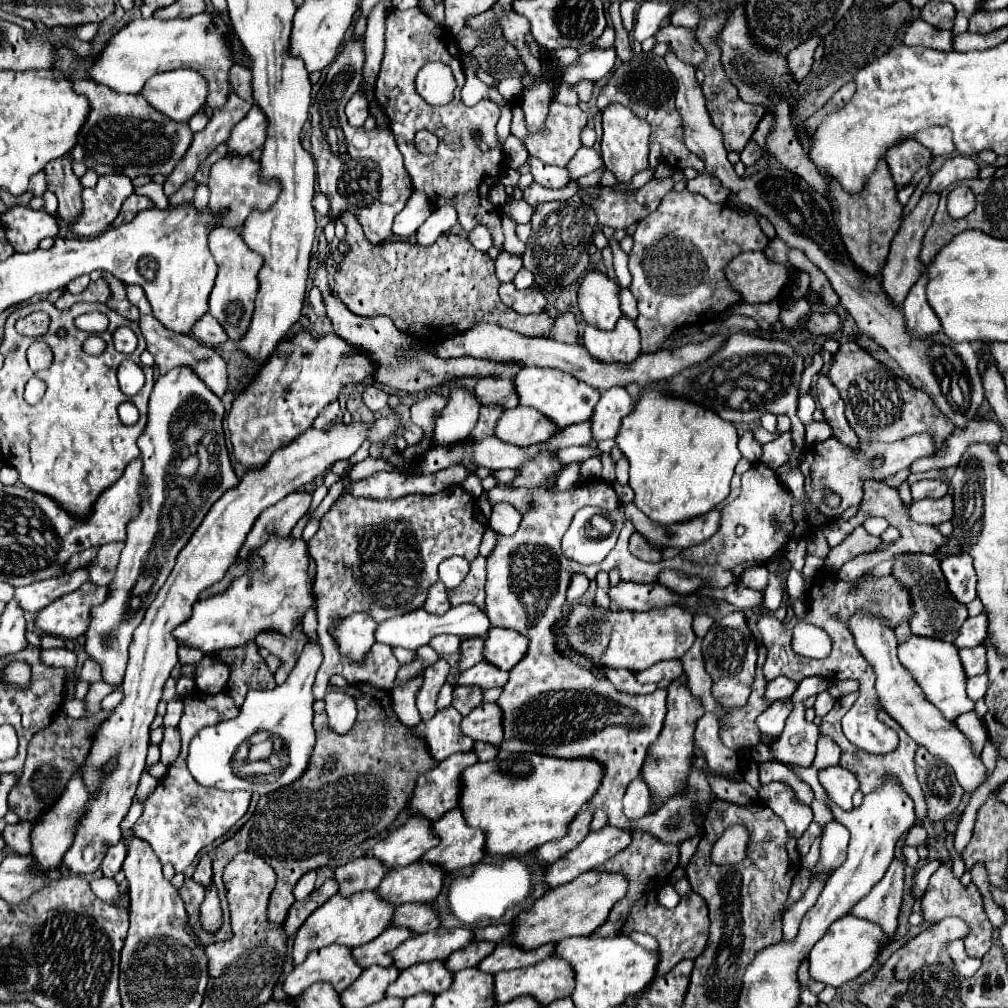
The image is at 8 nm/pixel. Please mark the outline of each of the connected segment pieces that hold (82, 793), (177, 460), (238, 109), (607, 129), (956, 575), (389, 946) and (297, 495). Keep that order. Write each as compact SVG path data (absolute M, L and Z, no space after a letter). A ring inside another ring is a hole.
M77 773L69 781L67 789L63 791L63 797L59 797L59 801L51 809L47 809L47 813L41 813L39 821L33 823L33 827L31 827L33 829L31 831L31 841L33 841L31 855L33 855L37 871L45 871L45 869L57 867L61 863L63 853L69 849L69 845L73 841L75 825L77 825L77 819L81 817L81 811L83 811L83 805L87 799L89 799L89 791L85 789L85 785L81 781L81 773Z
M187 367L161 375L151 391L147 429L137 441L147 485L143 489L143 509L127 527L125 549L121 551L115 579L109 585L107 603L93 609L93 619L85 633L85 649L101 665L103 681L107 683L121 683L133 631L143 621L157 589L169 577L177 553L187 545L209 507L239 483L223 437L223 415L221 399Z
M233 91L227 97L227 103L223 107L217 107L213 111L211 121L207 123L207 127L201 133L195 133L191 149L183 155L183 159L179 161L179 165L173 169L171 177L165 179L163 189L165 195L175 193L187 179L193 179L197 167L205 161L205 157L221 143L227 141L229 131L233 125L237 125L251 109L253 105L239 99Z
M615 103L609 105L603 111L603 139L601 139L601 157L605 163L605 169L611 171L619 183L629 185L631 179L639 173L649 169L647 163L647 153L649 153L649 125L635 117L627 107Z
M957 553L957 555L945 555L941 559L941 569L947 579L947 587L953 593L953 597L961 603L971 603L977 593L975 593L975 567L973 567L973 557L967 553Z
M389 927L389 929L385 929L377 939L373 939L373 941L369 941L369 943L365 943L365 945L359 945L359 947L355 947L353 949L353 957L355 957L355 961L363 967L363 969L367 969L367 967L371 967L371 965L381 965L381 967L387 967L387 965L391 965L393 963L393 959L391 959L391 951L395 949L395 947L399 947L403 941L407 941L409 937L413 937L415 933L411 931L411 929L407 929L407 927Z
M295 491L287 497L283 497L273 507L265 509L257 517L253 529L247 535L245 545L241 547L241 553L239 553L241 559L245 559L251 549L257 549L261 543L265 543L271 533L289 535L291 529L297 525L297 521L309 511L309 505L311 505L311 493L309 491Z

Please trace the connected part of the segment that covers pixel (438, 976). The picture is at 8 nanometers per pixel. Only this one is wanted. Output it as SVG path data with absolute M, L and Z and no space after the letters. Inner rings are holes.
M425 961L425 963L415 963L413 967L401 971L397 981L389 985L387 995L403 999L423 991L439 995L441 991L447 991L451 983L453 983L453 973L445 967L445 961Z

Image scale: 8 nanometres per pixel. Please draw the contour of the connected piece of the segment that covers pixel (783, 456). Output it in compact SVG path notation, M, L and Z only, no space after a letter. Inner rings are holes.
M783 433L775 441L763 445L763 457L761 457L761 461L765 461L765 465L771 465L771 469L777 469L781 463L787 461L789 451L793 451L791 433Z

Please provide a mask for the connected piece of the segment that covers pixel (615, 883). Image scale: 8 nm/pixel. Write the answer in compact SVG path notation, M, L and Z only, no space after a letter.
M585 871L577 879L549 889L541 899L535 901L535 905L515 917L513 927L513 941L519 941L525 949L537 949L539 945L561 941L565 937L585 937L591 935L597 927L601 927L613 905L619 903L627 893L629 881L623 873L607 873L607 871Z

